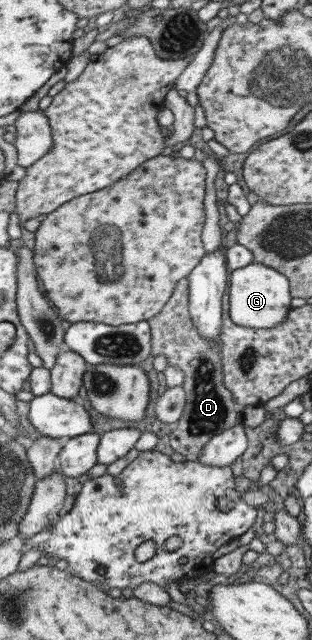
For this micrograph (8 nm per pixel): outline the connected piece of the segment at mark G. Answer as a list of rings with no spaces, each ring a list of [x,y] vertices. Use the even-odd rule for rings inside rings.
[[[251,262],[245,267],[231,270],[228,277],[227,306],[229,319],[234,325],[257,330],[269,330],[281,324],[287,318],[291,297],[288,290],[288,279],[270,267]]]

